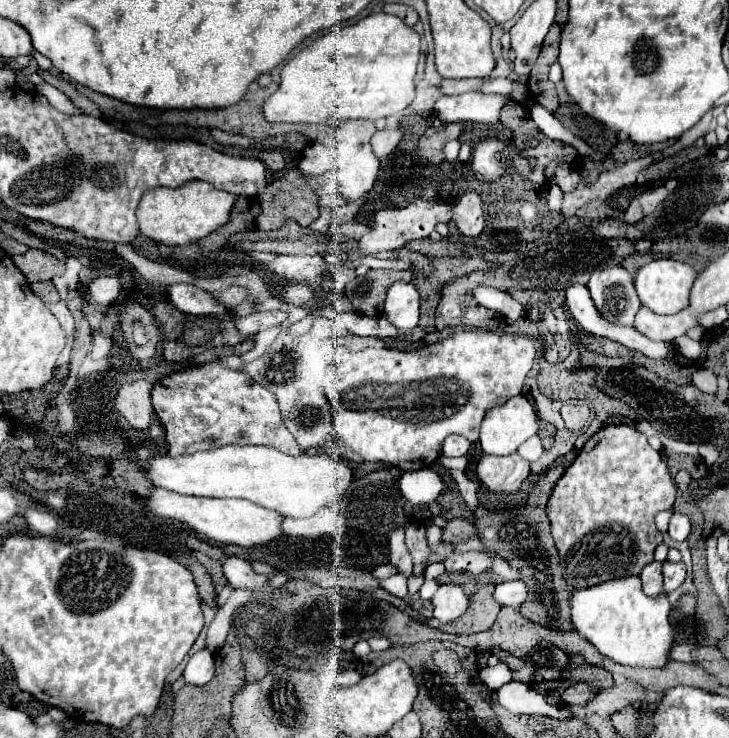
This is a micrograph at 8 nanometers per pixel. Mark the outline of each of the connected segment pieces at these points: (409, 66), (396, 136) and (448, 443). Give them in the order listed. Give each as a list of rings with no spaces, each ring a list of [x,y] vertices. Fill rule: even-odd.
[[[369,14],[355,24],[331,30],[319,36],[311,46],[303,48],[281,70],[279,88],[263,102],[267,122],[281,124],[335,124],[347,120],[379,120],[405,110],[415,98],[415,72],[419,62],[421,38],[399,16]]]
[[[403,126],[399,128],[387,128],[387,130],[377,130],[371,138],[371,148],[379,160],[383,160],[389,152],[395,150],[395,146],[403,138]]]
[[[451,434],[443,442],[443,454],[445,456],[465,456],[467,450],[469,450],[469,446],[471,446],[471,442],[467,438]]]

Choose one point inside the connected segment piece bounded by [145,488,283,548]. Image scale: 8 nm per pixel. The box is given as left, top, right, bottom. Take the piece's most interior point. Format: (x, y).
(225, 520)

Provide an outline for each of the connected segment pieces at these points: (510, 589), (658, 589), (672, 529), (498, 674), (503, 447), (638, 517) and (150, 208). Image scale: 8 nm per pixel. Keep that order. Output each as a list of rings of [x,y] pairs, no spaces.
[[[513,580],[513,582],[501,582],[495,586],[495,600],[501,606],[511,606],[511,608],[519,608],[525,598],[529,594],[529,588],[525,586],[525,582],[521,580]]]
[[[651,562],[649,566],[645,566],[643,572],[641,572],[641,582],[643,582],[643,592],[645,592],[647,596],[665,594],[665,590],[663,590],[661,564],[659,564],[659,562]]]
[[[675,512],[673,518],[671,518],[671,522],[669,522],[669,536],[671,536],[675,542],[683,542],[683,540],[687,540],[689,530],[691,530],[689,518]]]
[[[501,662],[497,666],[493,666],[493,668],[491,666],[483,668],[479,672],[479,676],[481,676],[483,684],[487,684],[489,690],[499,690],[501,686],[511,682],[511,670],[507,668],[507,664],[501,664]]]
[[[515,396],[485,414],[481,424],[481,446],[485,454],[507,456],[539,430],[539,418],[525,396]]]
[[[613,424],[597,430],[575,462],[557,480],[547,502],[551,534],[561,558],[561,570],[567,584],[573,588],[589,588],[615,578],[615,570],[631,570],[635,560],[651,560],[655,548],[663,542],[663,534],[655,528],[655,514],[673,508],[675,484],[661,454],[653,450],[647,436],[635,426]]]
[[[199,180],[187,182],[181,188],[151,188],[143,194],[137,206],[137,220],[141,234],[149,236],[151,240],[167,246],[185,246],[225,226],[231,220],[235,200],[235,194],[215,190],[211,184]]]

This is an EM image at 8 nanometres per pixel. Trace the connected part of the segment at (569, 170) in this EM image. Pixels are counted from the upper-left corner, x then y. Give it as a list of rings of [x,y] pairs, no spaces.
[[[563,162],[563,164],[557,168],[557,172],[555,172],[555,180],[557,180],[557,184],[559,184],[559,188],[561,188],[563,192],[575,190],[579,178],[581,178],[581,176],[579,176],[577,168],[573,168],[573,164],[567,164],[567,162]]]

